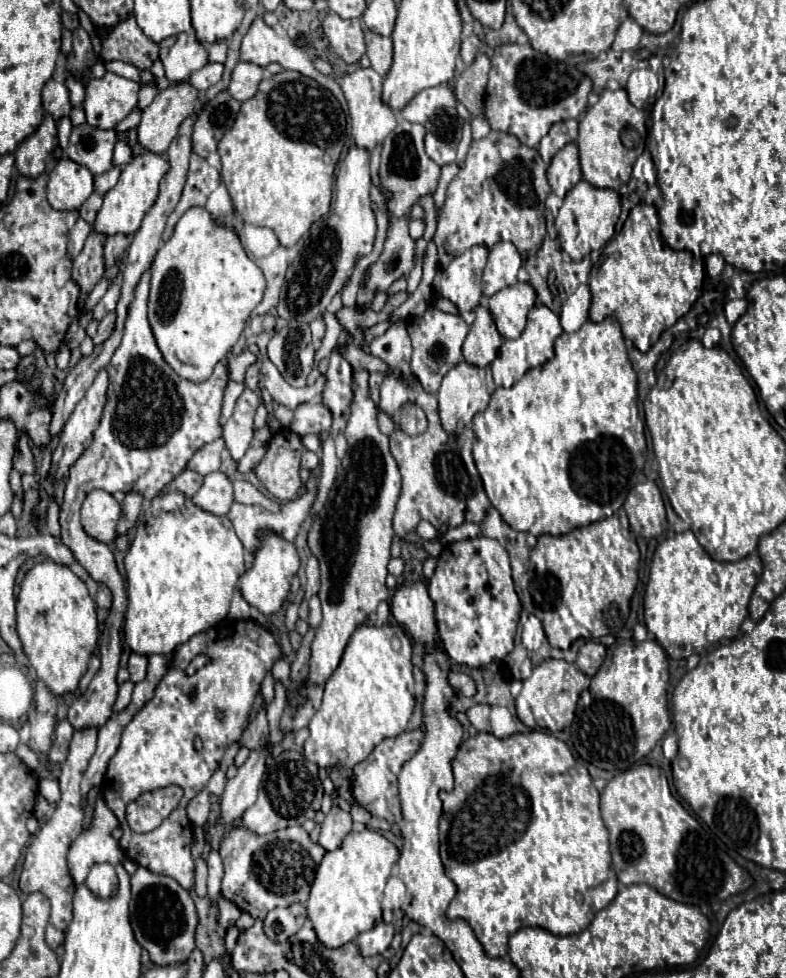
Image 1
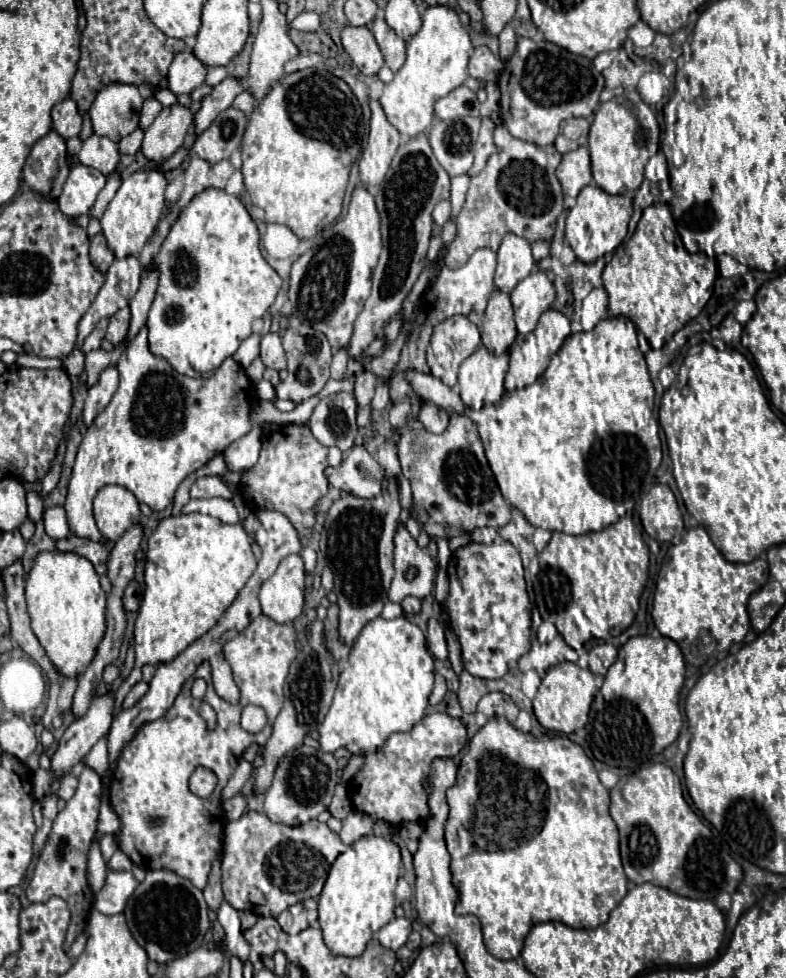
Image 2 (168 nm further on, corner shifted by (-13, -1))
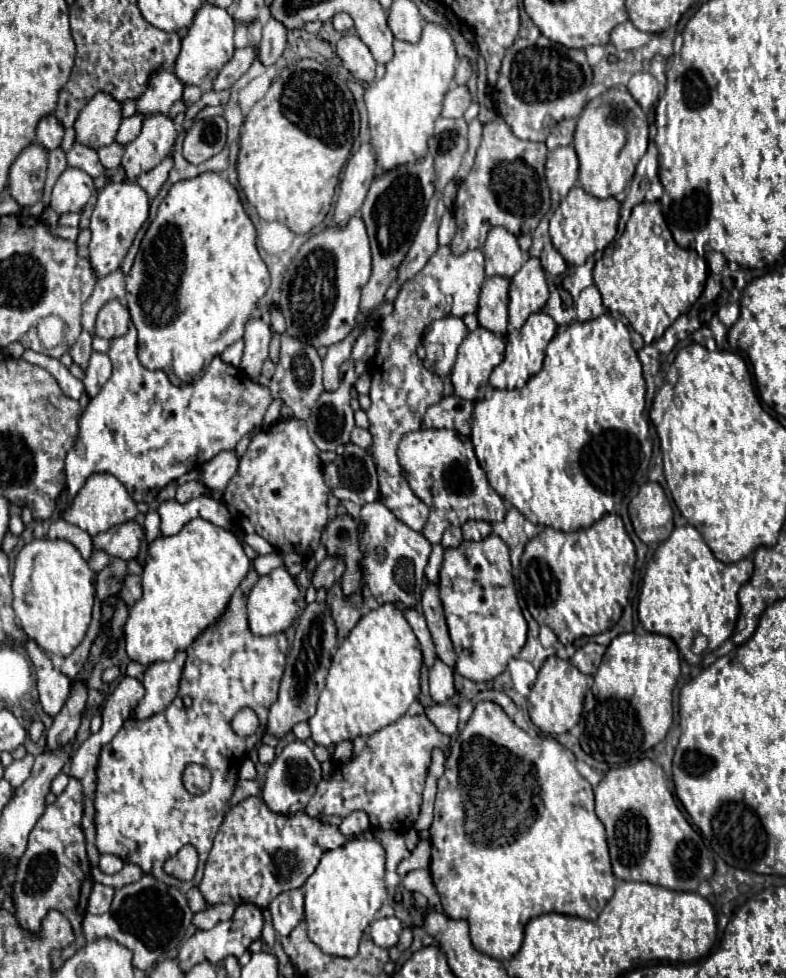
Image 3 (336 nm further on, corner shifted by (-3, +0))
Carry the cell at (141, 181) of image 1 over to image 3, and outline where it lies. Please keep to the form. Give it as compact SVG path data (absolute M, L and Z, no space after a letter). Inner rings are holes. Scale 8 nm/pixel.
M130 179L120 183L108 183L98 193L98 201L90 217L90 231L92 231L90 263L98 277L108 275L122 265L138 229L148 219L148 201L150 199L146 191L136 181L130 181Z

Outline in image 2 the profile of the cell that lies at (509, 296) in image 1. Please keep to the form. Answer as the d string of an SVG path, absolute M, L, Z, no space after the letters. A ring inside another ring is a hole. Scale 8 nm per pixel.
M538 270L518 282L518 286L510 292L510 298L514 306L516 328L520 334L528 334L534 330L540 314L552 306L556 290L546 272Z

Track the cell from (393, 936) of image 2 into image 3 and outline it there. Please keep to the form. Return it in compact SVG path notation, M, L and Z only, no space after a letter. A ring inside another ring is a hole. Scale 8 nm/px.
M386 917L370 923L370 937L378 947L390 949L398 943L398 937L402 933L402 923L396 917Z

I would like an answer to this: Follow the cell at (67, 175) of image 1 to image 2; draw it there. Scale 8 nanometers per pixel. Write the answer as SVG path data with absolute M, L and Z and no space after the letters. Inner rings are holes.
M76 164L70 170L70 176L64 184L64 190L58 198L58 206L66 216L86 214L96 202L98 192L104 188L106 176L84 164Z

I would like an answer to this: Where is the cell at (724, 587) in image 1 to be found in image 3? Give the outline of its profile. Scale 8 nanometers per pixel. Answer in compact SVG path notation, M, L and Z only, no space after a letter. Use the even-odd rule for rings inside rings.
M692 525L676 527L672 535L658 545L654 557L646 565L638 617L642 609L644 629L678 641L676 647L680 655L690 665L696 665L698 655L692 653L692 641L698 635L704 635L708 639L708 651L716 651L730 639L739 615L738 589L750 579L753 571L752 559L720 563Z

